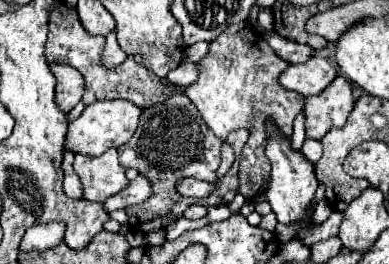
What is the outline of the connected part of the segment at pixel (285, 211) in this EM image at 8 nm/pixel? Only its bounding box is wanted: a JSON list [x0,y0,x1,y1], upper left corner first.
[266,118,318,224]

